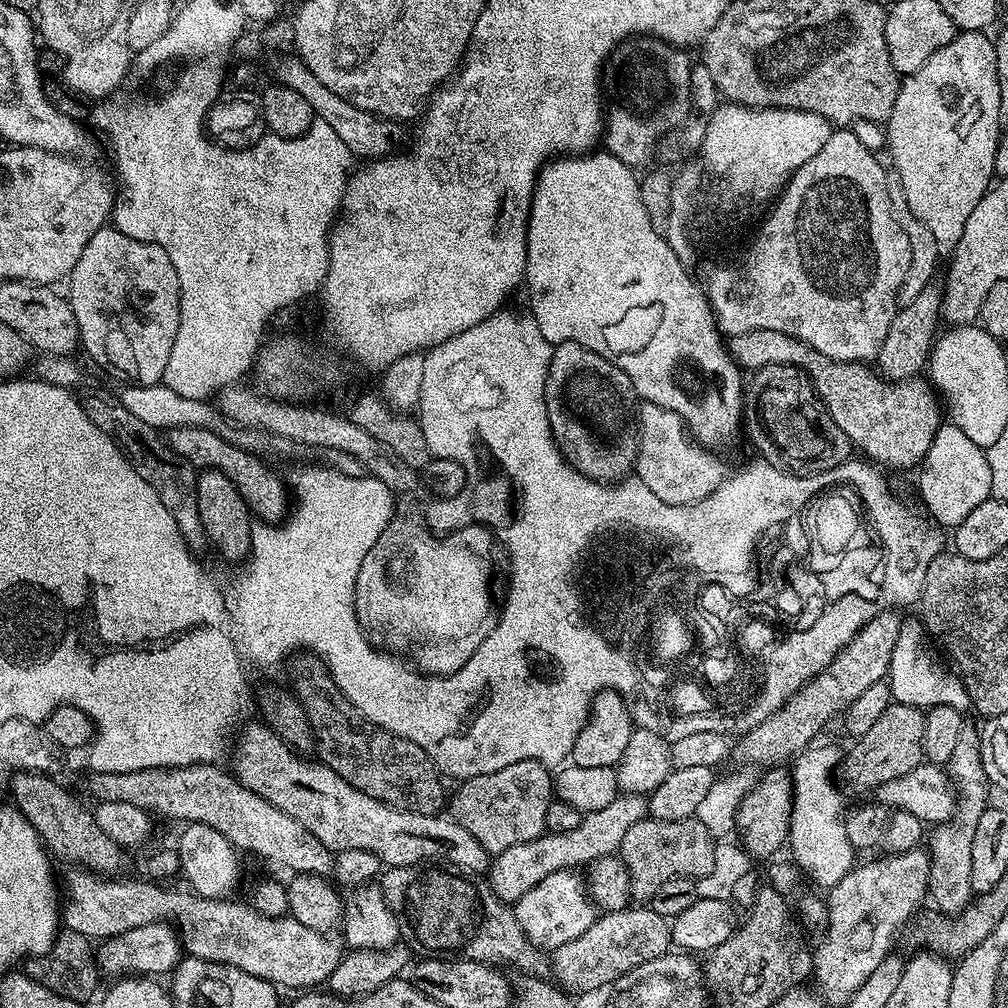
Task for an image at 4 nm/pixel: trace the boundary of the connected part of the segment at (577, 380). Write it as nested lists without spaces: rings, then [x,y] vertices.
[[[562,342],[555,345],[546,374],[546,410],[550,431],[560,448],[564,459],[591,480],[601,482],[620,482],[636,467],[636,449],[638,447],[638,424],[634,419],[634,393],[632,383],[622,370],[615,367],[608,359],[586,350],[578,342]]]

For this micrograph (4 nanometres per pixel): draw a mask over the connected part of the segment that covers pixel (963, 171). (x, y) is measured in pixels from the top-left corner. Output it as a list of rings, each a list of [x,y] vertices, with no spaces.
[[[960,32],[950,43],[935,52],[913,76],[903,77],[898,98],[894,102],[894,110],[886,121],[888,127],[888,152],[892,155],[892,164],[896,167],[896,176],[900,179],[900,188],[904,191],[903,203],[912,211],[912,219],[922,222],[932,232],[941,249],[955,249],[956,244],[962,238],[962,230],[966,230],[966,218],[970,218],[974,206],[988,193],[994,180],[996,170],[996,147],[1000,141],[1002,121],[1000,119],[1000,95],[998,94],[998,62],[994,54],[994,40],[991,35],[984,32]]]

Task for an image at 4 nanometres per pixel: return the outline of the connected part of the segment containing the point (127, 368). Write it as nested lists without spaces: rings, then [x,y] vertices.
[[[105,226],[86,242],[78,266],[66,281],[66,299],[78,318],[80,343],[98,363],[133,384],[163,381],[180,322],[178,274],[170,255],[157,244],[142,242]]]

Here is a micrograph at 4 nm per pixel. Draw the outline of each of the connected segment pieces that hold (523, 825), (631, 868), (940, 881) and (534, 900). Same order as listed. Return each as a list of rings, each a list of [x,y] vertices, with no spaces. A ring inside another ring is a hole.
[[[537,760],[514,762],[514,766],[506,766],[494,774],[482,774],[478,778],[470,778],[459,785],[456,793],[450,796],[450,816],[457,820],[463,828],[470,830],[478,842],[489,854],[499,854],[510,850],[510,846],[518,846],[522,842],[530,842],[534,838],[545,835],[546,810],[554,799],[554,776],[549,765]]]
[[[645,818],[634,822],[634,826],[630,826],[630,831],[622,837],[618,855],[623,860],[626,870],[630,874],[633,897],[637,901],[648,902],[651,901],[654,894],[658,894],[659,888],[666,886],[666,882],[677,880],[678,878],[699,882],[702,877],[708,876],[710,870],[714,870],[716,865],[717,851],[717,841],[712,838],[710,831],[706,830],[702,822],[695,818],[679,820],[678,822],[662,822],[661,820]]]
[[[965,727],[962,738],[958,742],[958,750],[949,758],[946,771],[956,789],[958,807],[956,815],[945,824],[937,824],[931,829],[926,848],[932,857],[928,896],[937,904],[943,915],[951,918],[957,916],[974,898],[972,891],[972,865],[974,830],[978,830],[978,818],[982,818],[984,809],[989,803],[990,785],[988,775],[984,773],[984,763],[980,757],[981,733]],[[932,836],[932,841],[931,840]],[[929,843],[929,844],[928,844]]]
[[[576,870],[550,874],[550,878],[542,878],[542,882],[534,886],[534,890],[526,890],[526,894],[522,894],[522,898],[516,901],[514,911],[518,918],[518,926],[522,926],[526,938],[530,938],[533,946],[541,950],[554,950],[558,946],[566,946],[566,942],[574,942],[574,938],[590,930],[598,915],[589,889],[581,873]]]

